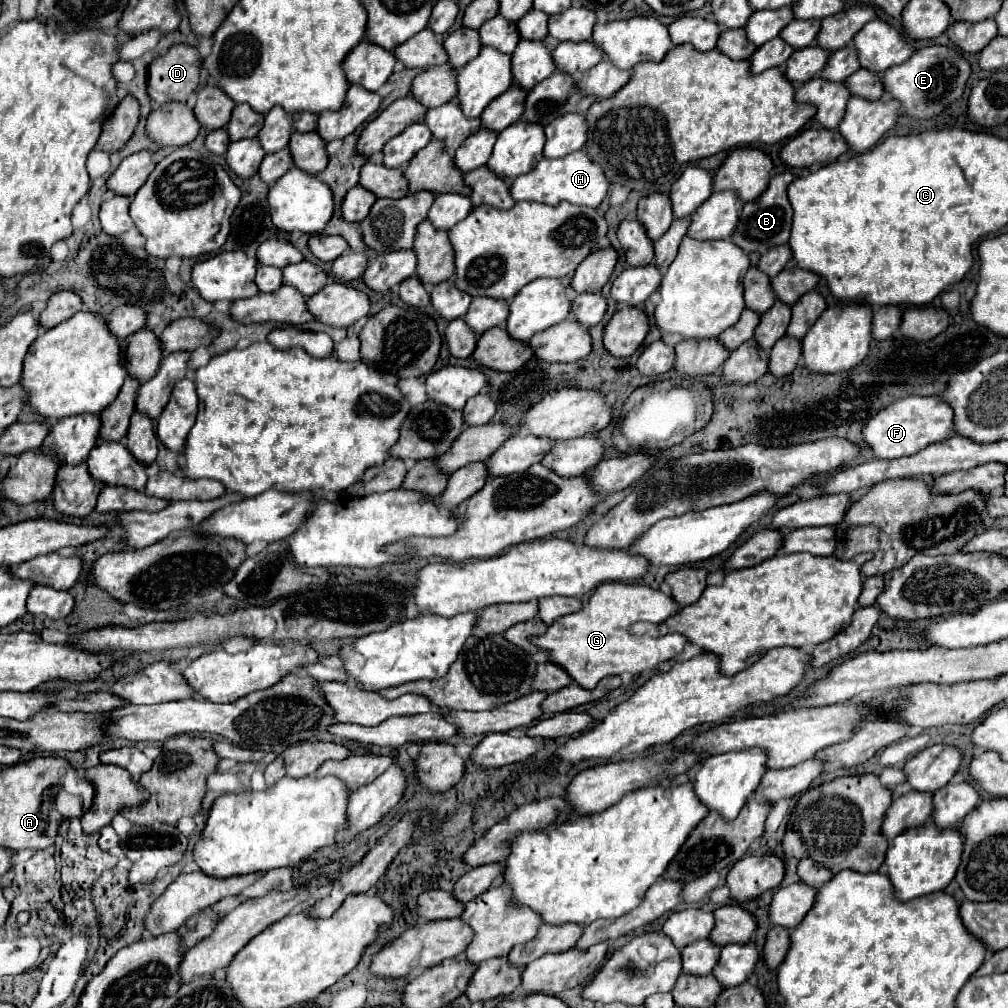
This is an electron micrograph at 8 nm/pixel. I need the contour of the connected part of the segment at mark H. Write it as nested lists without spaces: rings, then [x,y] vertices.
[[[584,150],[572,152],[564,158],[542,158],[536,168],[532,168],[528,174],[518,176],[512,186],[512,198],[514,200],[534,200],[534,202],[542,202],[542,204],[558,204],[562,200],[568,200],[572,204],[582,204],[582,206],[590,206],[590,208],[598,208],[600,202],[604,200],[604,196],[608,194],[608,178],[604,174],[604,170],[600,168],[600,164],[596,164]]]

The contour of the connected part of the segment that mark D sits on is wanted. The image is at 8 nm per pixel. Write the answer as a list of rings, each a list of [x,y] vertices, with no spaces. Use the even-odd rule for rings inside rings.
[[[176,44],[150,64],[148,94],[156,106],[186,102],[200,84],[202,56],[190,44]]]

